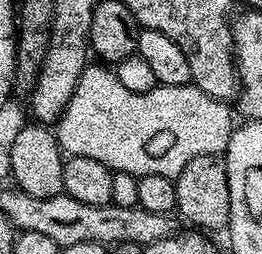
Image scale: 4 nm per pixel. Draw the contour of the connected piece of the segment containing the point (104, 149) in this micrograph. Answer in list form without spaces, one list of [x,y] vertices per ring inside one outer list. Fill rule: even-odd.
[[[88,66],[73,90],[73,98],[67,104],[63,115],[57,121],[57,139],[67,156],[93,158],[110,168],[112,173],[128,172],[136,178],[149,174],[177,177],[193,158],[198,156],[219,156],[226,153],[233,123],[226,103],[202,92],[194,84],[169,86],[164,84],[145,94],[133,94],[126,86],[117,82],[114,71],[107,66]]]

